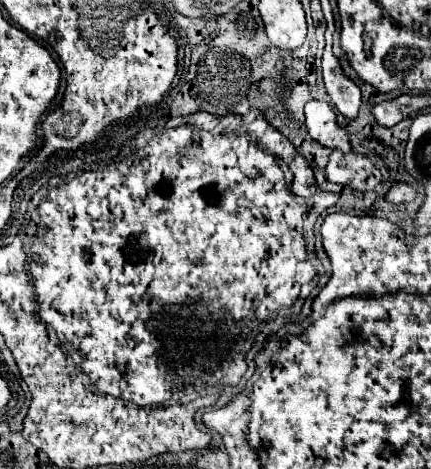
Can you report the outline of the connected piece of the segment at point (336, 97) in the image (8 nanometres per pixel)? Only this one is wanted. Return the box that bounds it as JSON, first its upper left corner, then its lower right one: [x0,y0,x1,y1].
[323,16,361,118]

